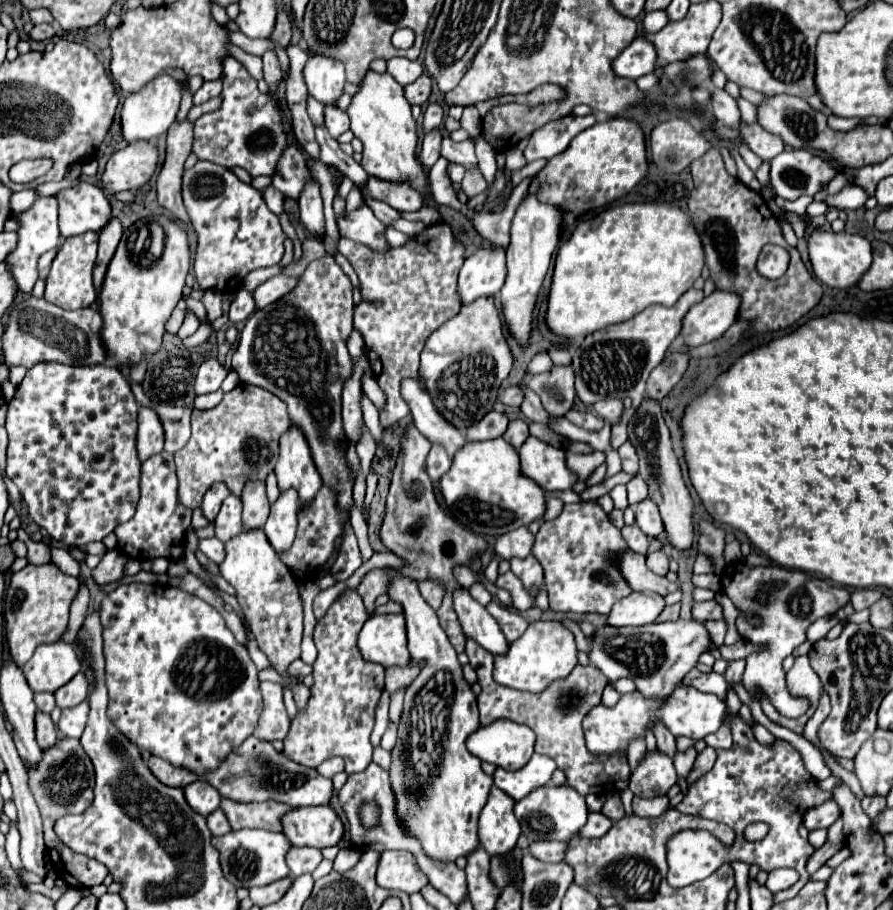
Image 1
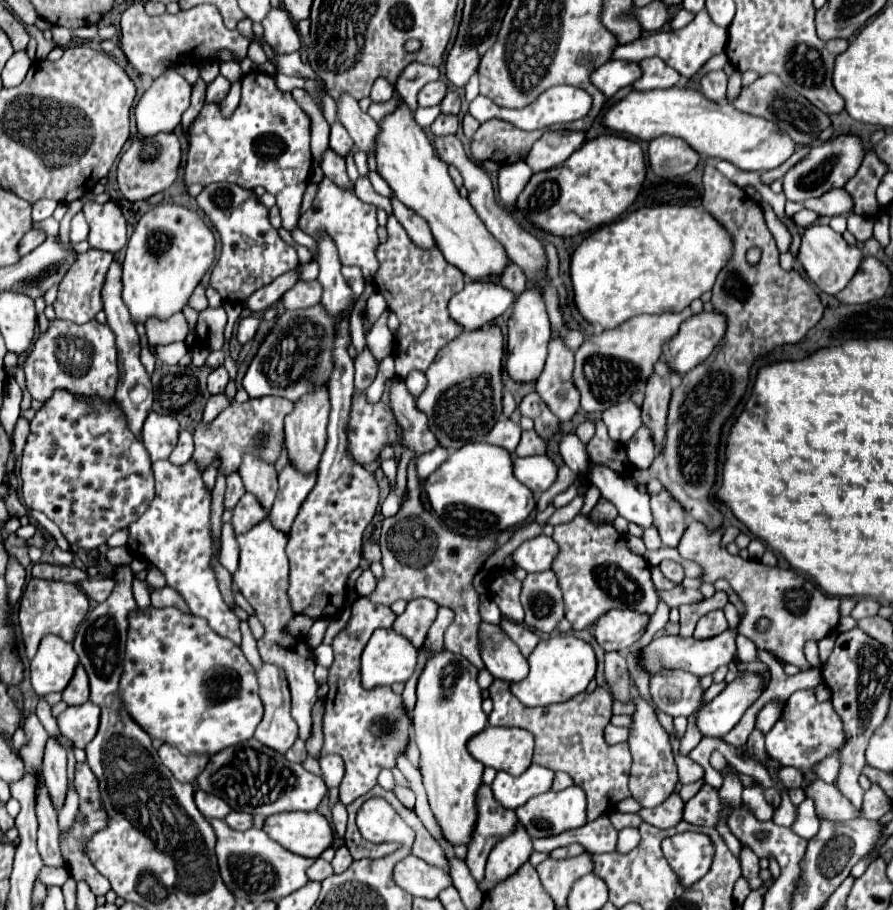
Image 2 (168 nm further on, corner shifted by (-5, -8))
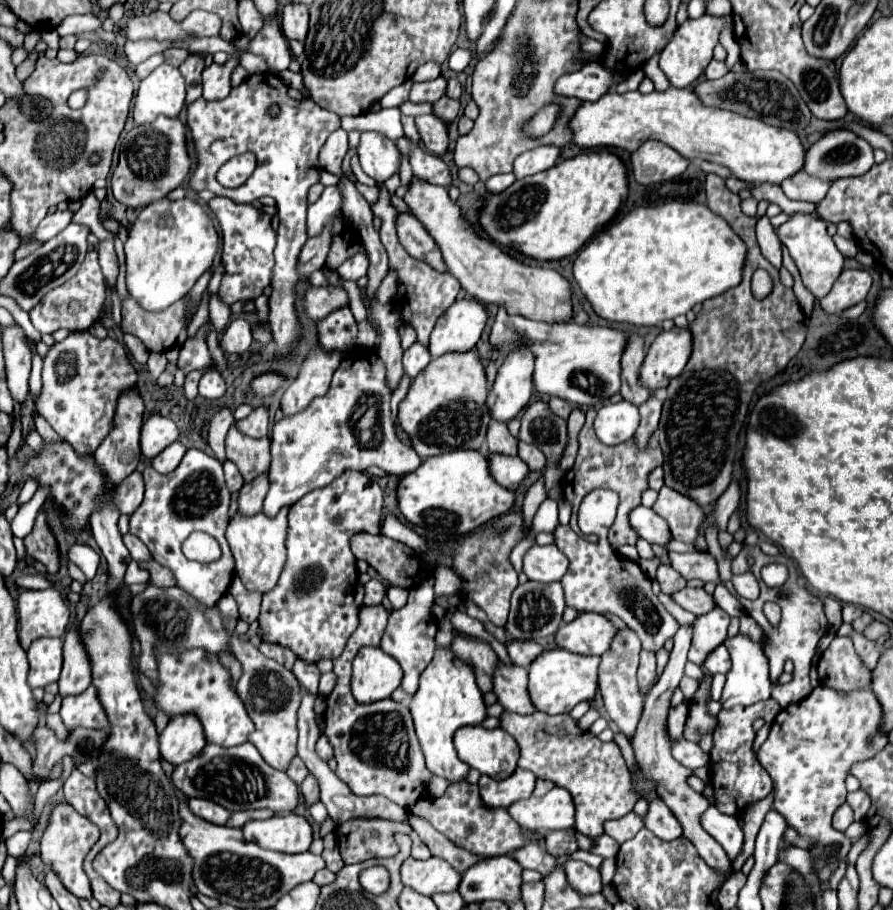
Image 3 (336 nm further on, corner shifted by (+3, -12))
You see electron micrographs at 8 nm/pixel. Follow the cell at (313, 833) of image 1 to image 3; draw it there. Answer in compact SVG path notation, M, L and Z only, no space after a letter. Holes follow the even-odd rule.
M294 813L250 821L250 825L242 827L242 831L246 835L246 841L254 841L262 849L280 853L304 853L314 841L310 823Z

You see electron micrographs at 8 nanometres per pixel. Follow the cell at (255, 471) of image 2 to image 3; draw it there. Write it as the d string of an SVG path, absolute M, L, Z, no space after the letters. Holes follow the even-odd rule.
M232 425L226 437L226 455L238 467L244 481L250 483L270 469L270 439L246 437Z

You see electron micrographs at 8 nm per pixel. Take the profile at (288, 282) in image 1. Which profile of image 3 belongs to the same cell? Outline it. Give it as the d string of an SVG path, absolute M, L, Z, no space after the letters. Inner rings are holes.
M308 287L304 293L304 313L308 315L308 319L320 319L326 317L326 313L338 309L340 305L348 303L348 295L344 289L340 287Z

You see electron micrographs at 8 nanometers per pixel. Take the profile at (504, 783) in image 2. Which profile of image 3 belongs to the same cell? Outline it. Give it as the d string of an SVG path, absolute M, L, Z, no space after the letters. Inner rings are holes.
M516 769L508 779L496 781L488 775L482 775L478 781L482 801L490 807L510 807L520 799L528 799L536 787L536 775L526 769Z

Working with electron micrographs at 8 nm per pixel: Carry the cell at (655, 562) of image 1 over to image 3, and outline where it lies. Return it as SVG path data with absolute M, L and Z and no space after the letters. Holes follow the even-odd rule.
M660 565L658 567L656 581L660 583L660 589L666 595L672 595L672 593L676 593L676 591L686 587L686 579L678 571L674 571L670 565Z

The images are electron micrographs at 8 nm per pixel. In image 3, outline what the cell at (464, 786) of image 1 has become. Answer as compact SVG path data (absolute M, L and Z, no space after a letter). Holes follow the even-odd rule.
M438 649L434 659L420 677L420 687L412 695L410 711L428 771L434 773L436 777L444 777L450 783L464 781L470 767L458 759L456 749L452 745L452 737L456 729L468 725L480 725L482 719L486 717L482 691L474 681L472 669L458 657L452 657L450 649Z

